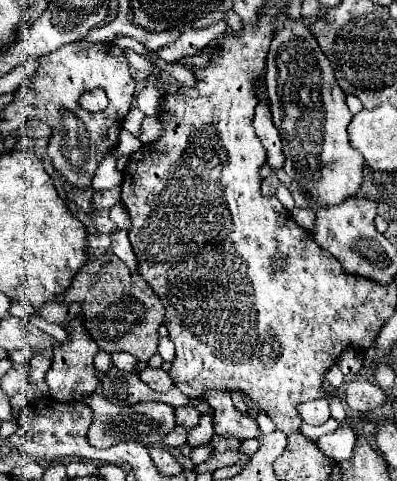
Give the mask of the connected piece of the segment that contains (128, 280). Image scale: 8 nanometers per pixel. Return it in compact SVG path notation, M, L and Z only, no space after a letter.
M106 252L106 254L98 256L96 260L88 262L76 274L76 278L74 278L70 290L64 294L64 298L58 298L58 302L48 302L46 306L42 306L38 310L38 314L44 320L54 322L54 324L62 324L62 326L70 324L72 318L78 318L84 324L90 338L98 344L100 350L104 350L104 352L128 352L142 362L148 362L150 356L156 354L158 338L160 338L158 328L164 322L164 306L162 306L158 294L152 290L152 286L138 272L130 274L128 266L112 252Z

